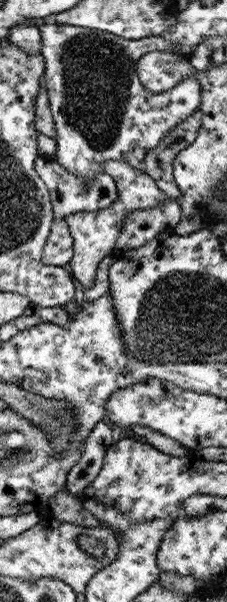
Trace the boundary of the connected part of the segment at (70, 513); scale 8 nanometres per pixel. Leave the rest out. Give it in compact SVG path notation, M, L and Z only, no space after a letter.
M58 493L47 501L47 505L52 509L56 520L68 521L70 524L80 525L81 527L102 527L113 532L115 529L106 522L97 519L92 513L86 511L80 500L70 498L66 493Z

